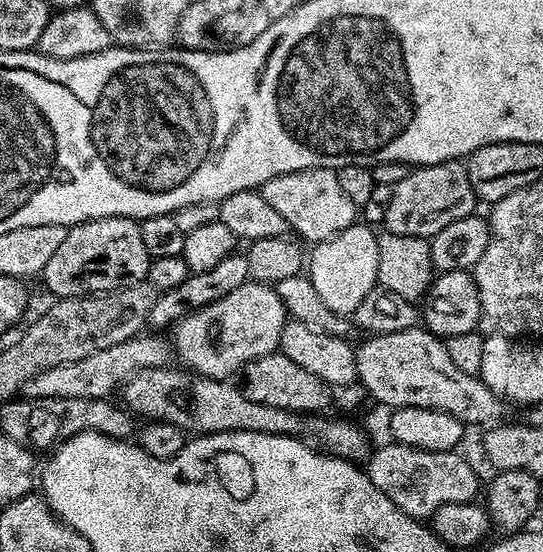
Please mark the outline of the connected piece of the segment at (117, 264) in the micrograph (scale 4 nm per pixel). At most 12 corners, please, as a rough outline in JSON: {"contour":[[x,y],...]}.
{"contour":[[137,220],[68,228],[42,280],[52,297],[147,280]]}

